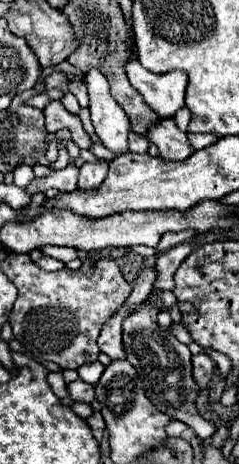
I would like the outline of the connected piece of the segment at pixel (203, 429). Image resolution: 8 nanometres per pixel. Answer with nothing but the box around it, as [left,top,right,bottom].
[123,306,215,440]

